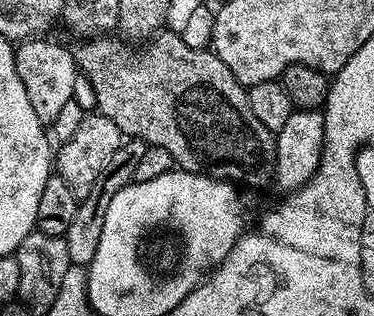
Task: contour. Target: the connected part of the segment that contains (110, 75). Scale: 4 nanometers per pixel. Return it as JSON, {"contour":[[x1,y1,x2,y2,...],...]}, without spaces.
{"contour":[[178,31,164,32,155,32,149,38,151,41,139,49,122,45,123,38,118,35,95,35,83,40,82,46,73,50,75,66,96,90,97,112,112,119,127,138,164,147,164,151,172,155,175,166,188,173,203,173,206,177,239,186,262,185,271,180,276,159,276,137,253,114,247,86,241,85,236,75,232,75,232,71,228,71,228,67,224,67,222,60,209,48,188,47]]}

